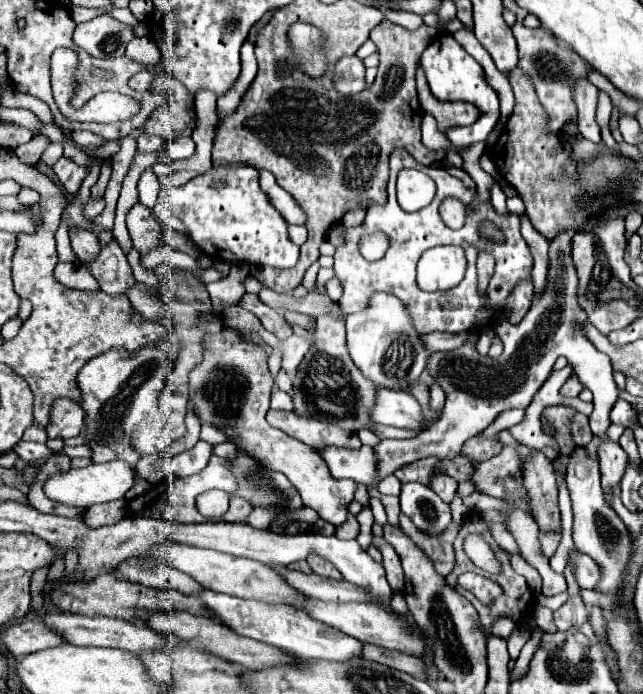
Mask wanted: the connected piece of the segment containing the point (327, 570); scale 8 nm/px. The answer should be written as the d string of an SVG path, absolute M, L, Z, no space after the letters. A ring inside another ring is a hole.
M316 552L308 554L308 558L306 558L306 560L308 560L310 568L312 568L316 574L326 576L326 578L334 578L334 580L342 580L342 574L336 570L336 566L334 566L334 564L330 564L326 558L318 556Z

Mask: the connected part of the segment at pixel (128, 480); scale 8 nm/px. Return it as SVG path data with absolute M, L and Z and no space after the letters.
M110 462L110 464L90 464L86 468L68 468L68 472L52 474L44 480L44 494L60 504L74 508L90 508L94 504L112 502L124 498L126 490L134 484L134 474L126 462Z

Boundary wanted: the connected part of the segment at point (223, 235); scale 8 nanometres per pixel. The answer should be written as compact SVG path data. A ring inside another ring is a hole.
M212 168L206 178L192 178L182 188L172 188L170 206L186 224L200 250L214 260L248 262L272 268L292 268L298 262L300 248L288 236L288 222L260 188L260 172L256 168ZM214 182L226 182L226 186L216 188L212 186Z

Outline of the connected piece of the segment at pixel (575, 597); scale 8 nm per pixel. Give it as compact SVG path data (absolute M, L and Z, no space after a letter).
M566 566L564 576L566 576L566 582L568 582L570 600L560 610L554 612L554 624L560 630L572 628L572 626L580 626L588 618L588 612L586 612L584 602L580 598L580 586L574 582L574 574L570 574L570 566Z

